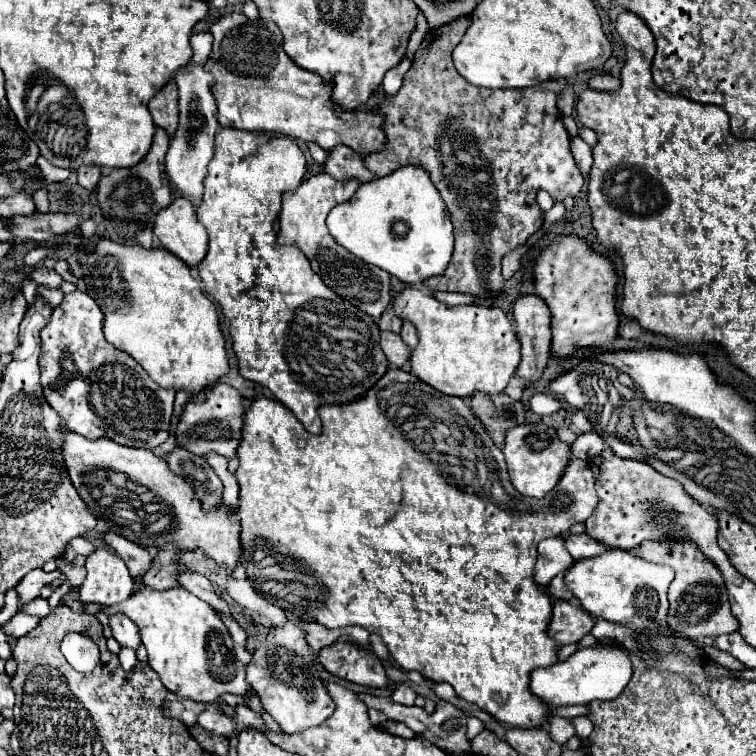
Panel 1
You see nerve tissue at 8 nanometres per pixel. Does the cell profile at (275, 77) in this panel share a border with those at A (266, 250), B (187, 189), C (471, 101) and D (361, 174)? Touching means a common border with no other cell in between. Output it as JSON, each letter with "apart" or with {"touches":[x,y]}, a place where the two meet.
{"A":{"touches":[257,132]},"B":{"touches":[213,95]},"C":{"touches":[382,131]},"D":{"touches":[348,147]}}

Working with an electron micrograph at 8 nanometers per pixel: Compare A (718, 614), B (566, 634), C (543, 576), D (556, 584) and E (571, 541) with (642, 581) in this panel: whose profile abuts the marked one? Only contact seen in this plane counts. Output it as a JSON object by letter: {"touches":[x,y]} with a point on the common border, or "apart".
{"A":{"touches":[671,581]},"B":{"touches":[584,608]},"C":{"touches":[568,567]},"D":{"touches":[567,587]},"E":{"touches":[592,556]}}

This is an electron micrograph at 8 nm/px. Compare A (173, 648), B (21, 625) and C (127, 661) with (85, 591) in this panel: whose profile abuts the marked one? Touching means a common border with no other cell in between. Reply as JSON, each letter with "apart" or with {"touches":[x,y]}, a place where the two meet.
{"A":{"touches":[99,604]},"B":"apart","C":"apart"}

